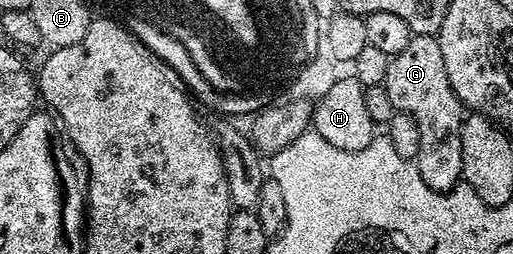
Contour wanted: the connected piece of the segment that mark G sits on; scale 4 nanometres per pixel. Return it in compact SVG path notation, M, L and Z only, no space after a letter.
M412 35L405 51L391 58L389 71L382 85L395 112L413 115L413 120L417 123L417 131L421 134L421 147L417 158L421 179L425 179L430 189L448 193L460 184L463 175L461 127L465 107L453 91L449 75L445 75L445 58L441 55L438 36Z

